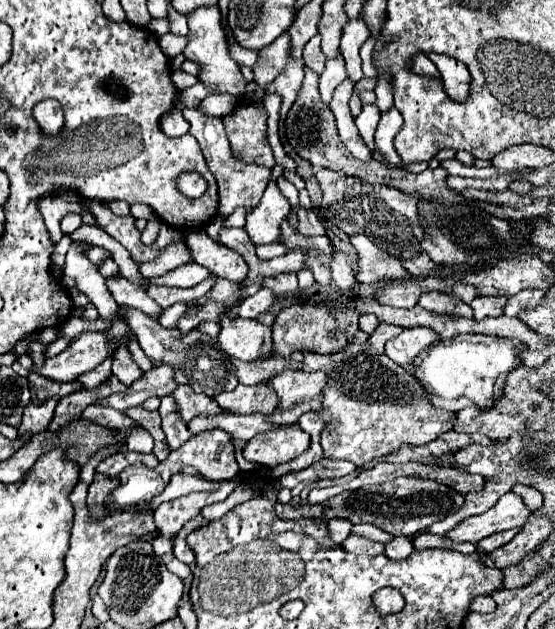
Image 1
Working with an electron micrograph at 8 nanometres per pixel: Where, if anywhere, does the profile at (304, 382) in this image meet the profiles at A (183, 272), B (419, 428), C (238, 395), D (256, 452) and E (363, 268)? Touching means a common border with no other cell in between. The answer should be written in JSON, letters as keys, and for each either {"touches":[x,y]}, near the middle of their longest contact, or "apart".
{"A":"apart","B":{"touches":[321,393]},"C":{"touches":[275,395]},"D":{"touches":[288,425]},"E":"apart"}

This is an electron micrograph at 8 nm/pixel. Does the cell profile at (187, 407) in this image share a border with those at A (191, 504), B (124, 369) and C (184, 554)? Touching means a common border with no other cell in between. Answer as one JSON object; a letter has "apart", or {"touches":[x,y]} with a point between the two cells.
{"A":"apart","B":"apart","C":"apart"}

